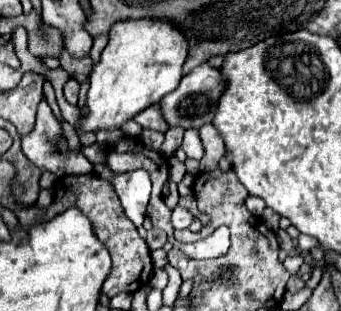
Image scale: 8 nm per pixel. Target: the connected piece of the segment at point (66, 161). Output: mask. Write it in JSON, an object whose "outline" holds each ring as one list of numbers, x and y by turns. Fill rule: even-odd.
{"outline":[[43,99,39,103,35,129,21,137,23,153,39,169,49,171,57,177,91,173,93,165,87,161,87,157,83,153,75,153,75,151,69,151,69,149,59,151,57,141,59,141,61,135,63,135,61,123,55,119,51,107]]}

